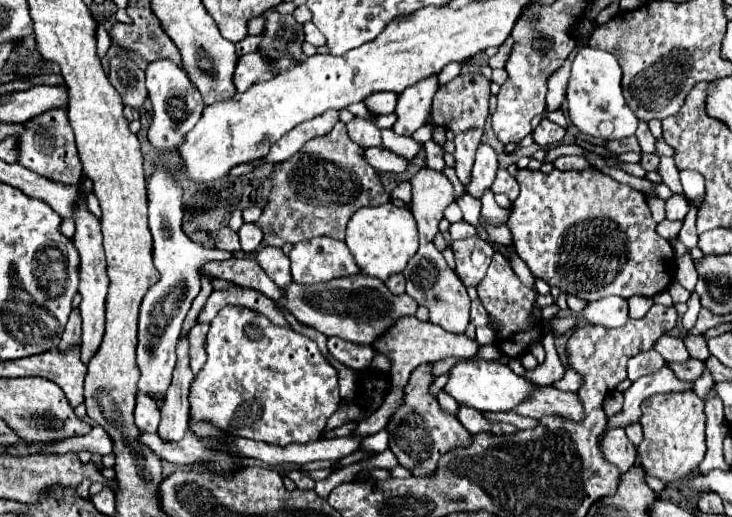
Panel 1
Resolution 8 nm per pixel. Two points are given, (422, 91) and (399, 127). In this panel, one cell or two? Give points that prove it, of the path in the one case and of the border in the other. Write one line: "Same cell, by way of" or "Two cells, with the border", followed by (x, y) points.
Same cell, by way of (427, 100), (399, 126)

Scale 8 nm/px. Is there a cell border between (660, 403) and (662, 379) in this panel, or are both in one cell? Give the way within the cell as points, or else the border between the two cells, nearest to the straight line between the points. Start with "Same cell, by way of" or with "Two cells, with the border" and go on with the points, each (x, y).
Two cells, with the border (639, 421), (640, 415), (642, 415), (642, 411), (640, 411), (641, 404), (647, 398), (650, 398), (651, 396), (660, 393), (682, 392), (693, 389)

